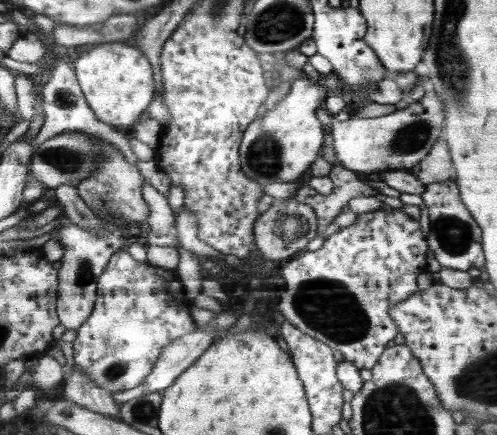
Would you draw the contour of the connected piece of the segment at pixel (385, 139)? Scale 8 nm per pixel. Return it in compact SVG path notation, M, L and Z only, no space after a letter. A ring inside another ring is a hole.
M428 88L422 101L412 103L406 109L375 118L350 116L345 121L333 116L331 122L333 147L341 166L364 175L388 170L409 171L430 153L434 143L443 135L445 107L436 92Z

